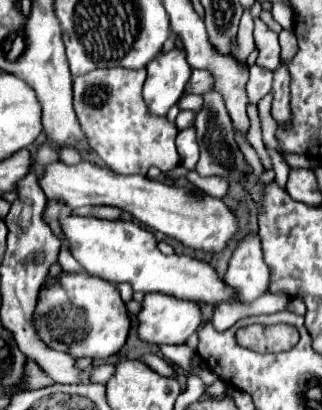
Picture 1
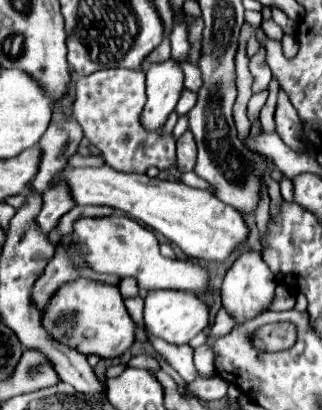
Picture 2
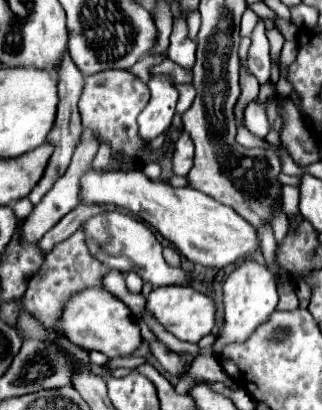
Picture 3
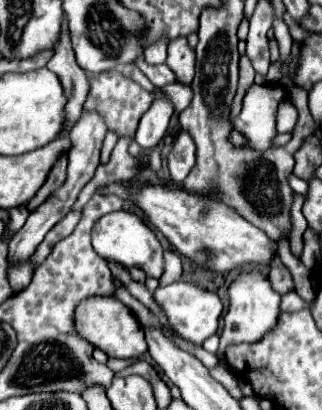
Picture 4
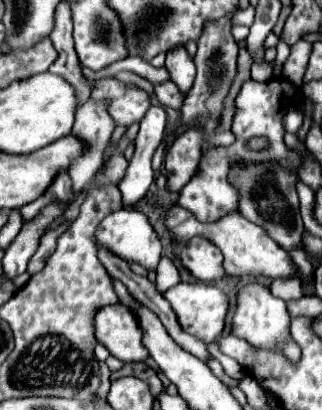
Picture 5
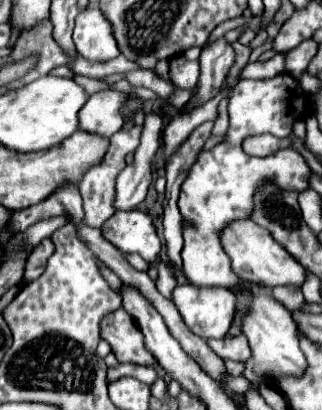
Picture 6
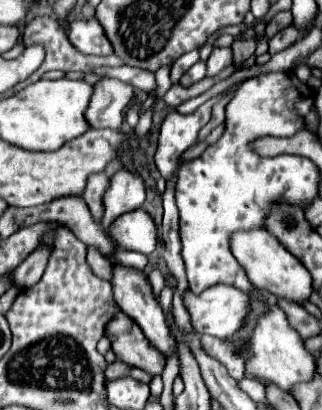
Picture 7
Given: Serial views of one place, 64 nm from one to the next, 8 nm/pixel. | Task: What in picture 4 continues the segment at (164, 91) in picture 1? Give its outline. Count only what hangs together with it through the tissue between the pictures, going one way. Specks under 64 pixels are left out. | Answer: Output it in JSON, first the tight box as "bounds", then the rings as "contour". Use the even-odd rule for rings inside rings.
{"bounds":[134,88,174,150],"contour":[[[156,88],[156,92],[154,92],[154,102],[152,102],[152,106],[148,108],[148,112],[142,116],[134,140],[136,140],[142,148],[146,148],[146,150],[158,146],[158,142],[160,142],[162,136],[166,134],[166,128],[168,128],[168,122],[170,122],[170,116],[172,116],[172,114],[174,114],[172,104],[170,104],[170,102],[160,94],[160,90]]]}

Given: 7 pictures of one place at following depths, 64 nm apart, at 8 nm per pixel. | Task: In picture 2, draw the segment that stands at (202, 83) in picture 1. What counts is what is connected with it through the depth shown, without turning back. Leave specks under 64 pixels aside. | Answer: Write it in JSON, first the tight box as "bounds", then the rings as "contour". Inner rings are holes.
{"bounds":[181,62,202,92],"contour":[[[188,62],[181,63],[181,69],[184,73],[184,87],[190,91],[198,92],[202,86],[201,72],[196,65]]]}

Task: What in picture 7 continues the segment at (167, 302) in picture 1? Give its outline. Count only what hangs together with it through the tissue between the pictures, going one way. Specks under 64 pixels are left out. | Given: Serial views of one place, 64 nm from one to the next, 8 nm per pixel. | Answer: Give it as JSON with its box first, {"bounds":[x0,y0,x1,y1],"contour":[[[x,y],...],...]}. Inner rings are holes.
{"bounds":[184,284,252,338],"contour":[[[216,284],[212,288],[206,288],[202,294],[192,294],[186,292],[184,296],[186,308],[192,316],[192,326],[198,334],[210,334],[216,338],[232,338],[236,336],[236,332],[248,322],[248,316],[252,312],[252,302],[250,296],[246,292],[240,292],[238,288],[232,286],[224,286],[224,284]]]}

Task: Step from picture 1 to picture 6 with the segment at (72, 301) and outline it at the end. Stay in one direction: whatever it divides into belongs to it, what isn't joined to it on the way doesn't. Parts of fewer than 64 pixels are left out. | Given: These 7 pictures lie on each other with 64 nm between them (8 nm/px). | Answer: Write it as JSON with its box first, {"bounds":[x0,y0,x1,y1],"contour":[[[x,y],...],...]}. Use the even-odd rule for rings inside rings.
{"bounds":[100,308,158,368],"contour":[[[118,308],[116,312],[108,314],[102,320],[100,328],[102,328],[100,332],[102,338],[110,344],[118,362],[132,362],[150,368],[158,366],[156,360],[152,360],[152,352],[144,348],[142,332],[138,330],[136,322],[124,308]]]}

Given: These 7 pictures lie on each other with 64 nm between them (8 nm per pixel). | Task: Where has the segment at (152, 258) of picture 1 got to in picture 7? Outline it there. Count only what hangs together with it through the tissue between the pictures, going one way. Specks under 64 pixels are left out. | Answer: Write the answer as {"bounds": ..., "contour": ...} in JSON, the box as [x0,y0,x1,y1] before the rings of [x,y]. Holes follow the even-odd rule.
{"bounds":[112,208,156,254],"contour":[[[138,208],[132,210],[118,220],[114,220],[112,228],[112,238],[126,250],[136,250],[142,254],[152,254],[156,248],[156,226],[152,216]]]}

